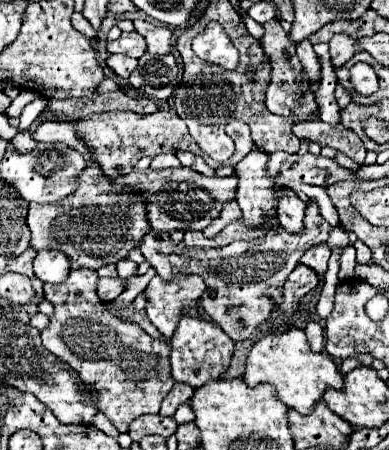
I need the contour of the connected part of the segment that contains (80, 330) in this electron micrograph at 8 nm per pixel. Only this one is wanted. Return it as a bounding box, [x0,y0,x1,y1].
[42,268,174,432]

